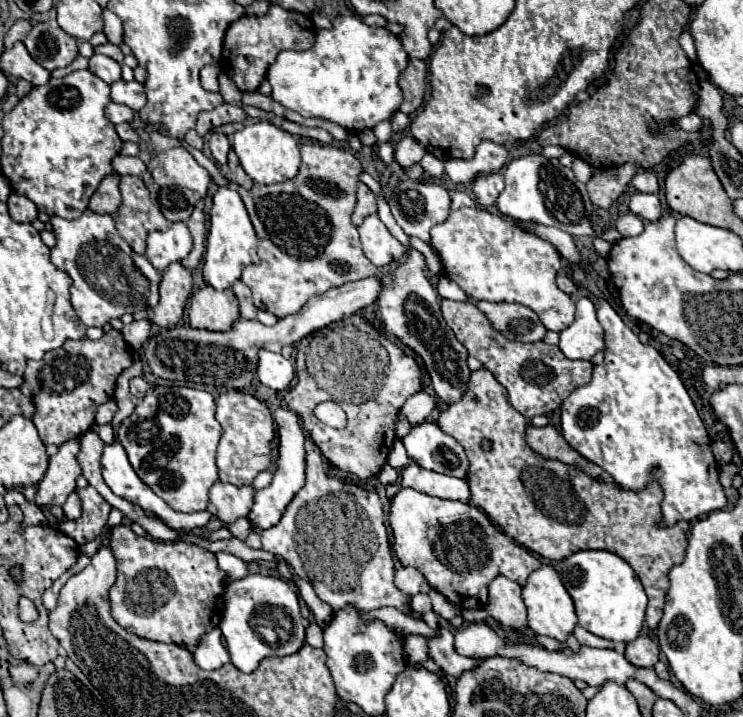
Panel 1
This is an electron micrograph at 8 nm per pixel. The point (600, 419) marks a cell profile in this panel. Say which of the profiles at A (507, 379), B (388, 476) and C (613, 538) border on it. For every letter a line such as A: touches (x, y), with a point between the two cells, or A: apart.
A: touches (576, 388)
B: apart
C: touches (660, 501)

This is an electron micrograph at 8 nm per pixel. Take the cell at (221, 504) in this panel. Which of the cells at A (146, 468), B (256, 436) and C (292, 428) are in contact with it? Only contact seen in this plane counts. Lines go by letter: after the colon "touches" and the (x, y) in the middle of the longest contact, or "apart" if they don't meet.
A: touches (208, 495)
B: touches (233, 484)
C: touches (253, 498)

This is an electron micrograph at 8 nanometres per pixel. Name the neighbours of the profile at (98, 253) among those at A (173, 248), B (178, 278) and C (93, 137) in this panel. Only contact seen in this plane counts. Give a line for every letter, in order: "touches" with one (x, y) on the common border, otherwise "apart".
A: touches (151, 264)
B: touches (158, 292)
C: touches (71, 218)

